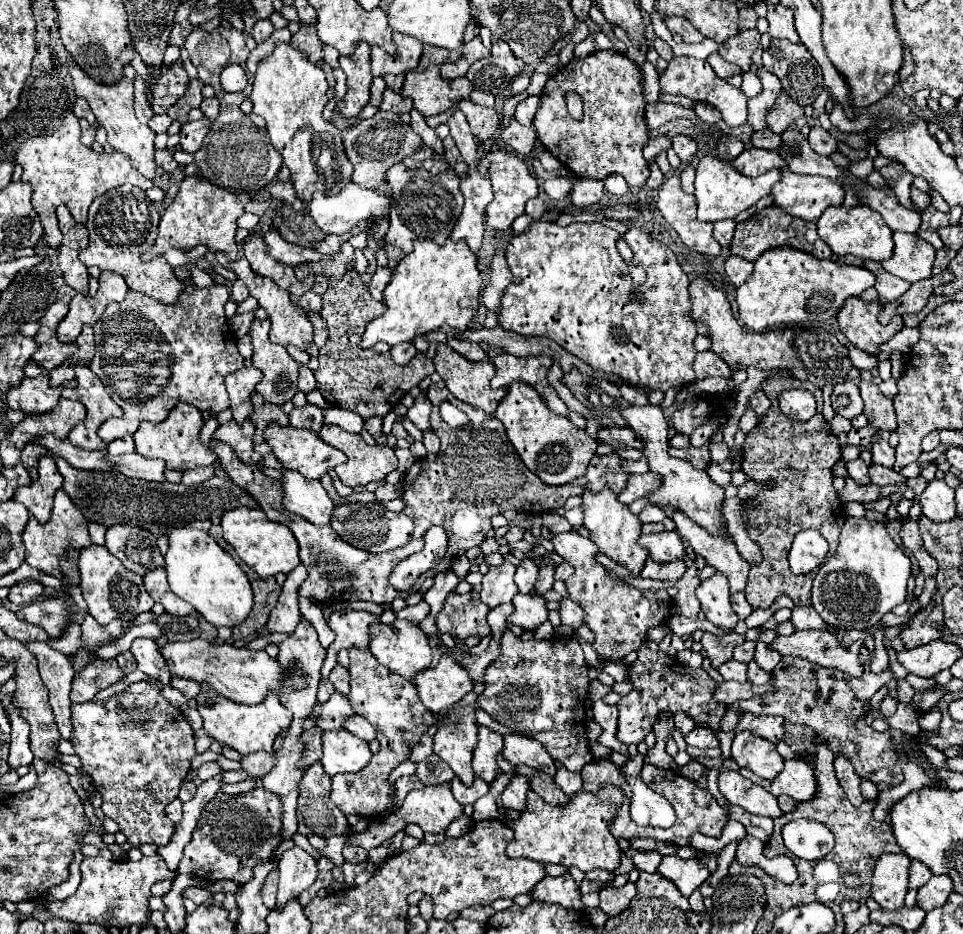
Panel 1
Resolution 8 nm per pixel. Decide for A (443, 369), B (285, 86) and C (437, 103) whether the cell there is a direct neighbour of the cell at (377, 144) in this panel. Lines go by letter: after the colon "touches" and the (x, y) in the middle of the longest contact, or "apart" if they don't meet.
A: apart
B: touches (347, 156)
C: apart

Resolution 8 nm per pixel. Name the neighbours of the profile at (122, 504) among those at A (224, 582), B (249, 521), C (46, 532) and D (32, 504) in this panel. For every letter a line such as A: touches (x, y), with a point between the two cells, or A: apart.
A: touches (177, 527)
B: touches (239, 506)
C: touches (75, 505)
D: touches (58, 470)

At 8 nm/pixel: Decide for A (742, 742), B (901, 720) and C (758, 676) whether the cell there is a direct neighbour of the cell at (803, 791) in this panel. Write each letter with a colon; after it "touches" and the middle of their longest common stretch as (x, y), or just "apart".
A: touches (780, 772)
B: apart
C: apart

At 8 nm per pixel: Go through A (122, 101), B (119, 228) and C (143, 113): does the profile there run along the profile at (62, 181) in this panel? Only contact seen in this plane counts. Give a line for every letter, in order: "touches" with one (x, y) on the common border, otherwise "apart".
A: touches (134, 166)
B: touches (109, 190)
C: apart

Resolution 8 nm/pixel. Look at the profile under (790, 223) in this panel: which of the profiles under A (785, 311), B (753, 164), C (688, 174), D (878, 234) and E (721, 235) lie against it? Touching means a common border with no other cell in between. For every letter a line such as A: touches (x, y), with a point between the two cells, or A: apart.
A: touches (794, 248)
B: apart
C: apart
D: touches (823, 240)
E: touches (733, 235)

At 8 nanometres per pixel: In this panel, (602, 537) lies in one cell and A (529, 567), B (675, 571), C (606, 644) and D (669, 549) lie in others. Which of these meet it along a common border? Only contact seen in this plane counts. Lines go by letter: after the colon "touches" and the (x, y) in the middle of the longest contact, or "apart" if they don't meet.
A: apart
B: touches (643, 566)
C: touches (593, 544)
D: touches (642, 546)

